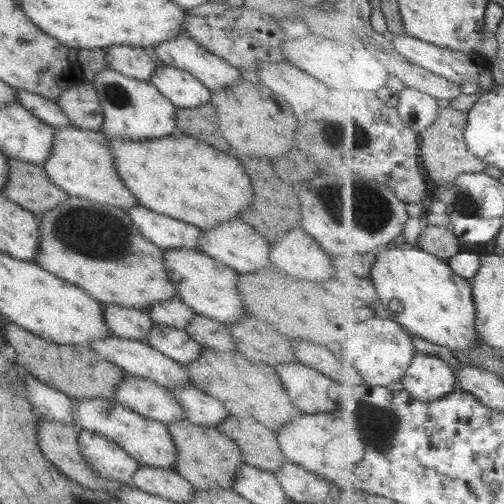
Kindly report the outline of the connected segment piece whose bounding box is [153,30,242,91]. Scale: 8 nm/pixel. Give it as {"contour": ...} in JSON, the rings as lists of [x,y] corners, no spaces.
{"contour":[[[185,30],[179,31],[175,38],[157,44],[153,51],[157,62],[191,74],[210,91],[239,84],[242,80],[237,68],[207,52],[193,41]]]}

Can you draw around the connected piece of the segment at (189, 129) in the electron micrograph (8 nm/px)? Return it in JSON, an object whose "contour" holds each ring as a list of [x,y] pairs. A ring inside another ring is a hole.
{"contour":[[[209,102],[195,108],[178,107],[173,134],[199,139],[215,150],[229,150],[229,144],[219,132],[216,110]]]}

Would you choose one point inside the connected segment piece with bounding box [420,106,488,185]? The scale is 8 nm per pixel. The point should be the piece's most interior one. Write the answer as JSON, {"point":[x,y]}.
{"point":[446,154]}

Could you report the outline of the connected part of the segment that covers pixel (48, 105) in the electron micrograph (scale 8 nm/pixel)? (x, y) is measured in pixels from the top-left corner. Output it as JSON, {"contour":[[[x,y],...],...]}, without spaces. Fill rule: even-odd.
{"contour":[[[15,89],[14,91],[16,102],[45,124],[52,126],[54,129],[71,125],[70,120],[57,106],[56,101],[36,95],[34,92],[27,92],[21,89]]]}

